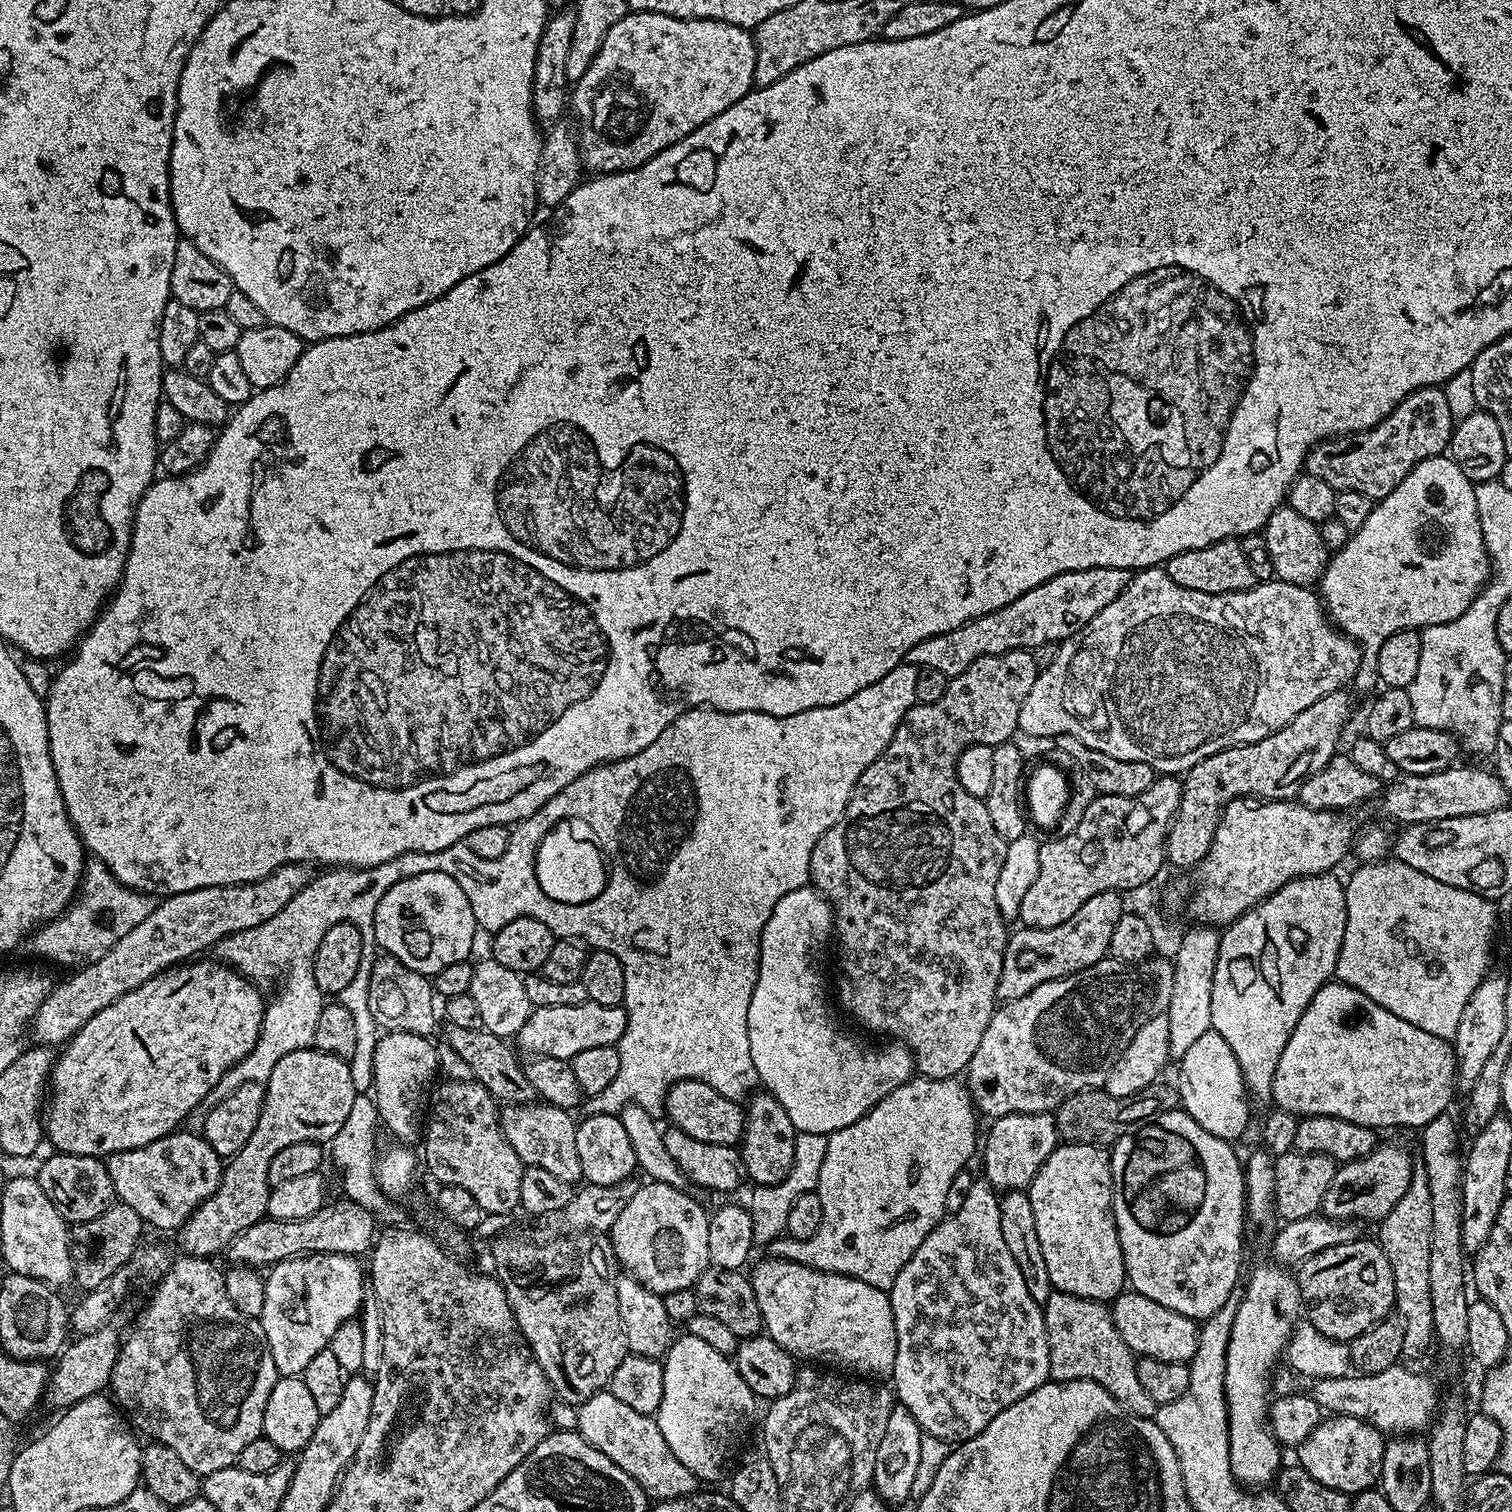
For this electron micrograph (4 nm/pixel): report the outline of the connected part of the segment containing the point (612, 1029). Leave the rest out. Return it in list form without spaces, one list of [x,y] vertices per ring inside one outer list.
[[[591,1002],[578,1006],[546,1006],[535,1009],[530,1018],[526,1018],[526,1026],[516,1032],[514,1044],[521,1053],[528,1052],[529,1057],[545,1056],[570,1062],[582,1054],[582,1050],[619,1045],[627,1021],[623,1007],[598,1006]]]

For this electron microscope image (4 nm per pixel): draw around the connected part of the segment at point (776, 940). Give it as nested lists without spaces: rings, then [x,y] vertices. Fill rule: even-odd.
[[[805,886],[798,890],[790,890],[786,898],[774,906],[770,918],[760,935],[760,965],[758,966],[758,982],[754,986],[754,994],[750,998],[750,1010],[748,1011],[748,1033],[750,1034],[750,1058],[754,1062],[756,1079],[761,1085],[765,1084],[767,1095],[773,1096],[786,1110],[786,1115],[790,1117],[790,1122],[794,1122],[797,1133],[805,1132],[806,1134],[822,1134],[831,1136],[832,1133],[850,1126],[850,1122],[858,1122],[858,1118],[866,1115],[870,1109],[886,1094],[898,1090],[907,1080],[913,1079],[914,1065],[912,1063],[912,1053],[903,1046],[892,1046],[896,1048],[867,1048],[864,1044],[859,1044],[834,1017],[828,1013],[828,996],[824,993],[824,976],[820,973],[820,955],[824,952],[824,947],[831,941],[834,936],[834,921],[832,919],[832,907],[828,904],[828,899],[821,896],[815,887]]]

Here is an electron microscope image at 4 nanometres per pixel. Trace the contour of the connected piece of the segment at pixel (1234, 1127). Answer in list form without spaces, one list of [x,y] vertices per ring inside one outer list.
[[[1214,1031],[1202,1034],[1202,1038],[1198,1038],[1198,1042],[1194,1042],[1194,1046],[1190,1046],[1190,1050],[1186,1050],[1184,1057],[1178,1061],[1178,1068],[1183,1111],[1194,1118],[1202,1130],[1210,1130],[1210,1134],[1218,1138],[1236,1142],[1248,1128],[1253,1105],[1250,1103],[1248,1088],[1244,1085],[1238,1058],[1234,1058],[1234,1050],[1226,1046],[1226,1038]]]

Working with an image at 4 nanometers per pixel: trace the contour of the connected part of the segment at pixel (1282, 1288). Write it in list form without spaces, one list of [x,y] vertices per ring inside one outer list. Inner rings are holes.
[[[1267,1262],[1268,1264],[1260,1264],[1252,1273],[1247,1273],[1246,1283],[1243,1285],[1244,1297],[1239,1297],[1234,1322],[1232,1323],[1232,1333],[1230,1334],[1230,1342],[1226,1350],[1226,1370],[1224,1371],[1224,1397],[1228,1403],[1228,1437],[1230,1438],[1230,1456],[1232,1473],[1236,1478],[1250,1490],[1264,1490],[1275,1481],[1281,1467],[1280,1452],[1282,1453],[1282,1445],[1277,1440],[1275,1434],[1271,1432],[1267,1423],[1267,1412],[1270,1407],[1270,1395],[1268,1396],[1268,1375],[1272,1372],[1272,1367],[1276,1364],[1276,1359],[1285,1355],[1288,1339],[1291,1338],[1292,1333],[1302,1316],[1302,1305],[1300,1302],[1300,1287],[1296,1284],[1296,1277],[1287,1267],[1281,1266],[1275,1262]]]

